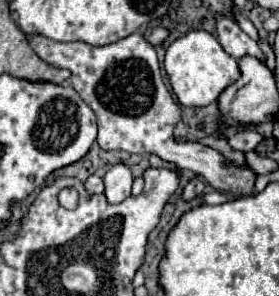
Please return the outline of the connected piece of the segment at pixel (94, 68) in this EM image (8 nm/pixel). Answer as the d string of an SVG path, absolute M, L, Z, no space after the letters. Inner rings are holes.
M140 31L104 47L92 47L82 41L58 43L48 37L34 35L30 39L30 47L42 61L72 73L70 85L96 113L100 149L158 155L162 161L172 163L178 169L190 169L194 175L202 175L218 191L242 195L252 193L256 175L250 169L228 165L218 151L200 143L180 145L174 139L172 131L180 119L180 107L174 103L162 81L154 45L150 45Z

